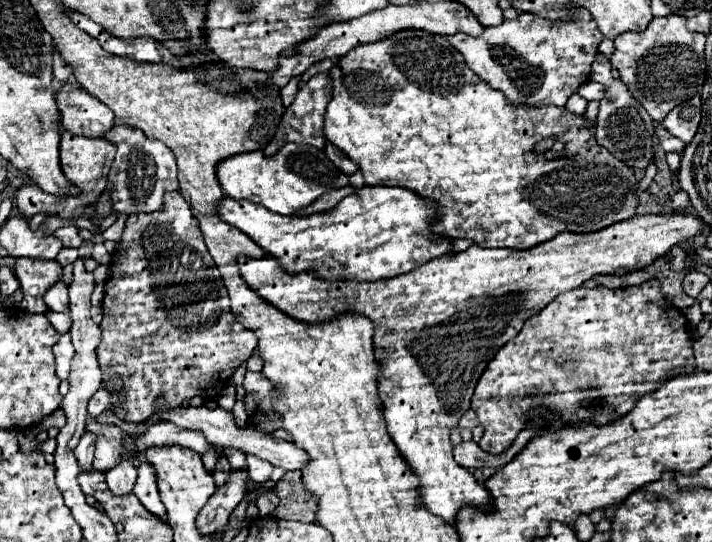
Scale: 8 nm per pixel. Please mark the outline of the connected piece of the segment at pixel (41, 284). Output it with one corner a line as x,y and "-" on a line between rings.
19,258
15,260
15,276
21,284
25,296
33,296
31,300
43,298
45,290
61,278
63,268
55,260
35,260
35,258

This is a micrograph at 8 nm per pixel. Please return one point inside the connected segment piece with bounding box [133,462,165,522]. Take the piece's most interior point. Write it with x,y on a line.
145,489

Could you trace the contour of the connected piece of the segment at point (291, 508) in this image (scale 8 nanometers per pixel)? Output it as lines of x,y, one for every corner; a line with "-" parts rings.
287,472
285,476
289,478
283,478
275,484
275,492
281,500
281,504
277,506
275,510
275,518
281,518
281,520
299,520
299,522
317,522
317,498
313,498
313,494
307,494
305,486
301,486
301,472

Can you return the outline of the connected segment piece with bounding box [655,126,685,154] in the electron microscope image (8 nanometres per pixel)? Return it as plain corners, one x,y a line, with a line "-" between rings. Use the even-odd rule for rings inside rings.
657,126
655,134
659,136
659,146
665,150
665,152
677,152
681,154
681,150
685,150
685,142
681,142
679,138
671,136
663,126

